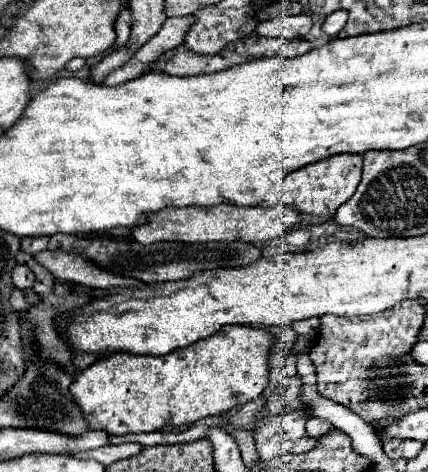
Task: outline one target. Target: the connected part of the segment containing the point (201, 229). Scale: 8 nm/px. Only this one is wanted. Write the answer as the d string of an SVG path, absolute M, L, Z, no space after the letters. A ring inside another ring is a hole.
M187 206L187 208L165 208L161 212L149 214L149 218L133 228L133 238L141 244L153 244L161 240L173 240L173 242L267 242L289 228L293 228L299 222L301 212L289 208L289 206L271 206L271 208L235 208L235 206Z

